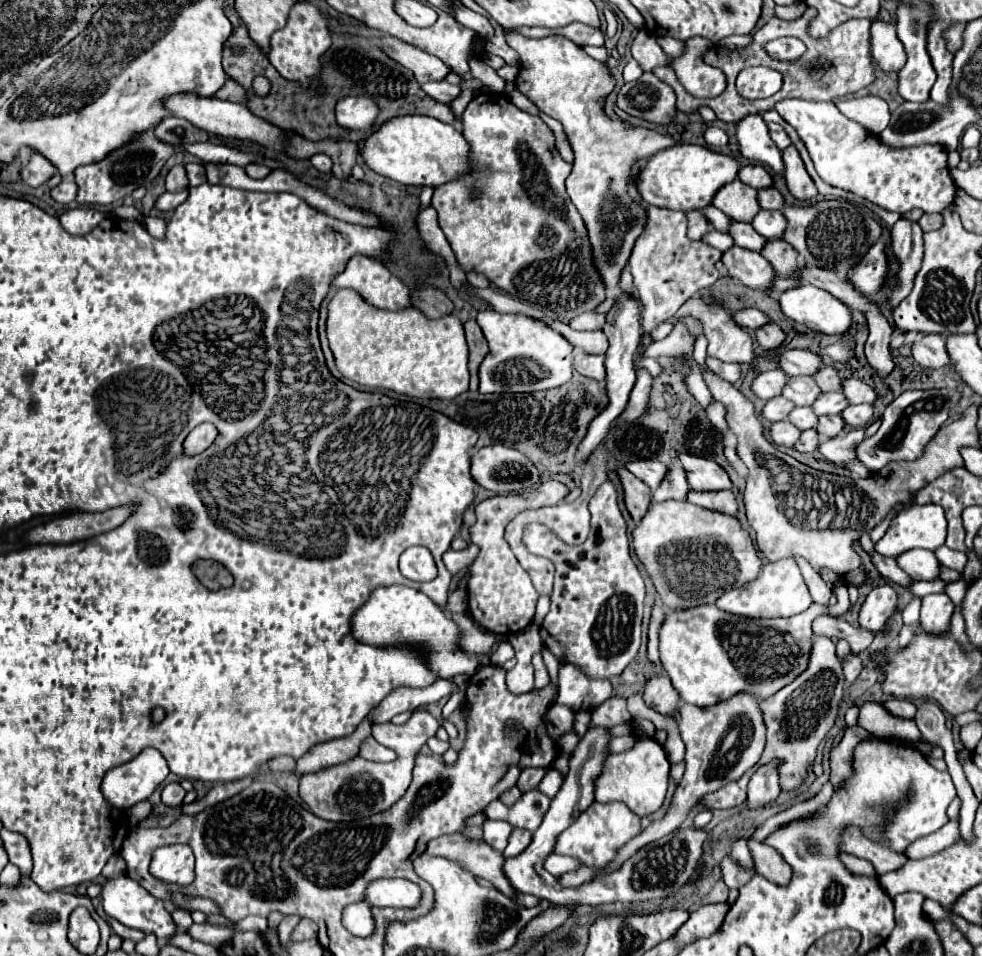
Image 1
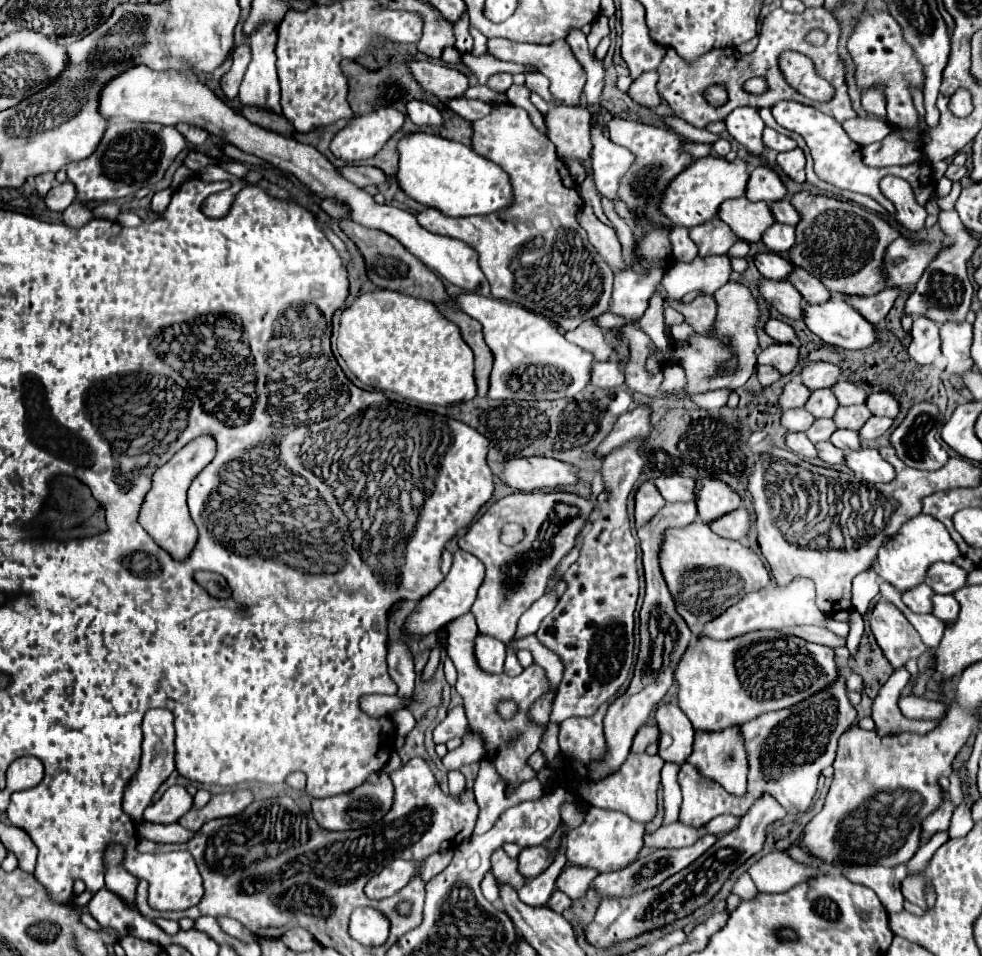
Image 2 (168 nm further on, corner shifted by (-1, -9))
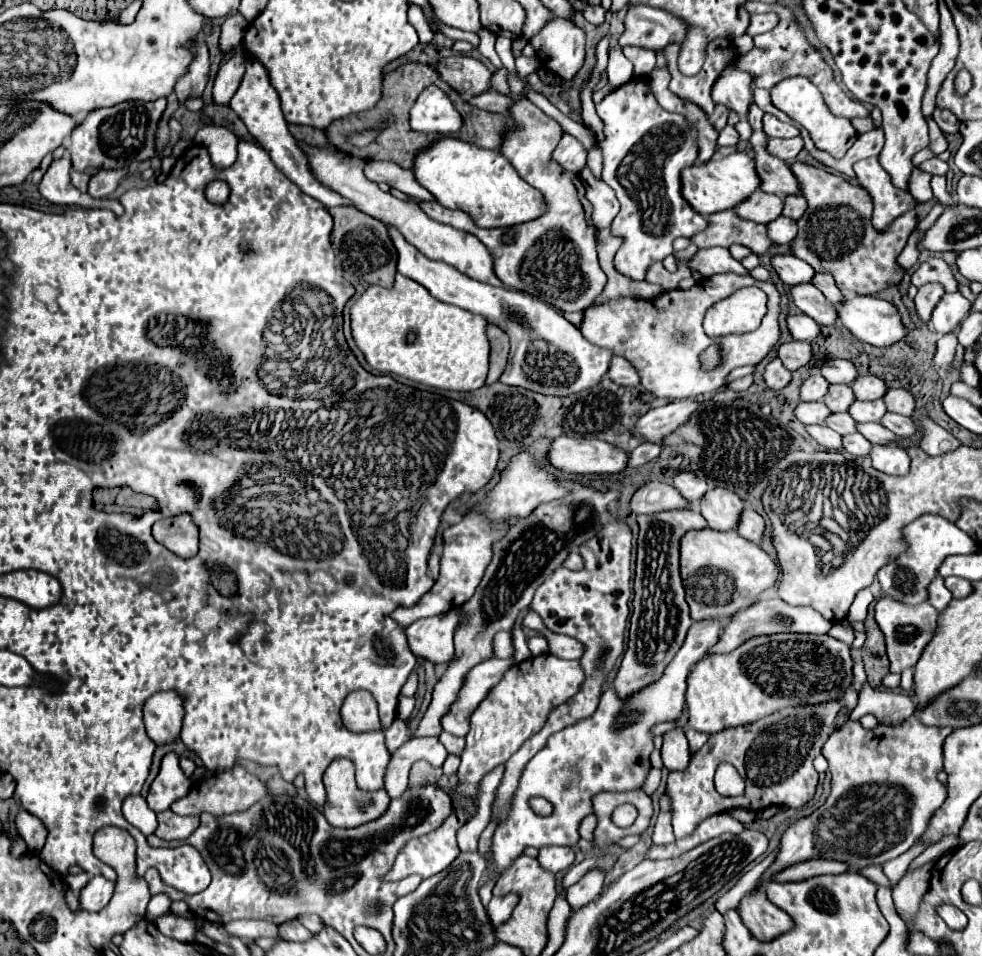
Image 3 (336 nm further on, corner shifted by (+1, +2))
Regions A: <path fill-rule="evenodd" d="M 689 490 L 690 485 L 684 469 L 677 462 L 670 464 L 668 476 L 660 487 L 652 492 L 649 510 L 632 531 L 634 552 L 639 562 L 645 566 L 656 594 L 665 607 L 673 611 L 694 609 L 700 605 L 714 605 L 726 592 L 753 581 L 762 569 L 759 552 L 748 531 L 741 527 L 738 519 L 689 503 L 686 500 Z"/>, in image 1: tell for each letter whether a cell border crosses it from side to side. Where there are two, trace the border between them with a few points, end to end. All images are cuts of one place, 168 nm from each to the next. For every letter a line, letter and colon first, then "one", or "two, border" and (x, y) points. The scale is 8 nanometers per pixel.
A: two, border (686, 500), (669, 499), (652, 502)

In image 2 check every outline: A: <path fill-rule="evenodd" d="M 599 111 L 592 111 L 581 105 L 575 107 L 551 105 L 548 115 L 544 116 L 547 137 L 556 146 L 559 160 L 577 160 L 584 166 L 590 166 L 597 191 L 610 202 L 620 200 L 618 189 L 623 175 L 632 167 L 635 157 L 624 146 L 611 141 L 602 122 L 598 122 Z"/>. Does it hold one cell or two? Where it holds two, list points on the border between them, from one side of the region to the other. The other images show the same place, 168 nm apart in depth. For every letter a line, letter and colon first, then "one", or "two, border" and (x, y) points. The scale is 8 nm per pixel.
A: two, border (592, 111), (588, 128), (591, 143), (591, 150), (588, 154), (590, 165)

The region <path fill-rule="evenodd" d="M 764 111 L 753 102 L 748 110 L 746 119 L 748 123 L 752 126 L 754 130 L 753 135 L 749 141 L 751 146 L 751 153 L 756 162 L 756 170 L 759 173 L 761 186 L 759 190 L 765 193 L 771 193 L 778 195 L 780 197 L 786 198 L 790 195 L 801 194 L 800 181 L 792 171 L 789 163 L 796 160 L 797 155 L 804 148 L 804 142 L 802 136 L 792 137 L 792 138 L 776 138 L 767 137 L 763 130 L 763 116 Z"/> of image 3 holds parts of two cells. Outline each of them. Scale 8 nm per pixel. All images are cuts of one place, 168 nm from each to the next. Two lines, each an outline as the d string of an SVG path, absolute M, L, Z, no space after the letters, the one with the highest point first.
M753 102L745 117L754 130L748 144L751 146L751 153L761 180L759 190L783 198L799 195L801 194L800 181L792 171L789 162L782 161L766 151L769 137L763 130L764 115L764 111Z
M802 136L792 138L770 137L766 143L766 151L772 156L789 163L796 160L797 155L804 148Z

